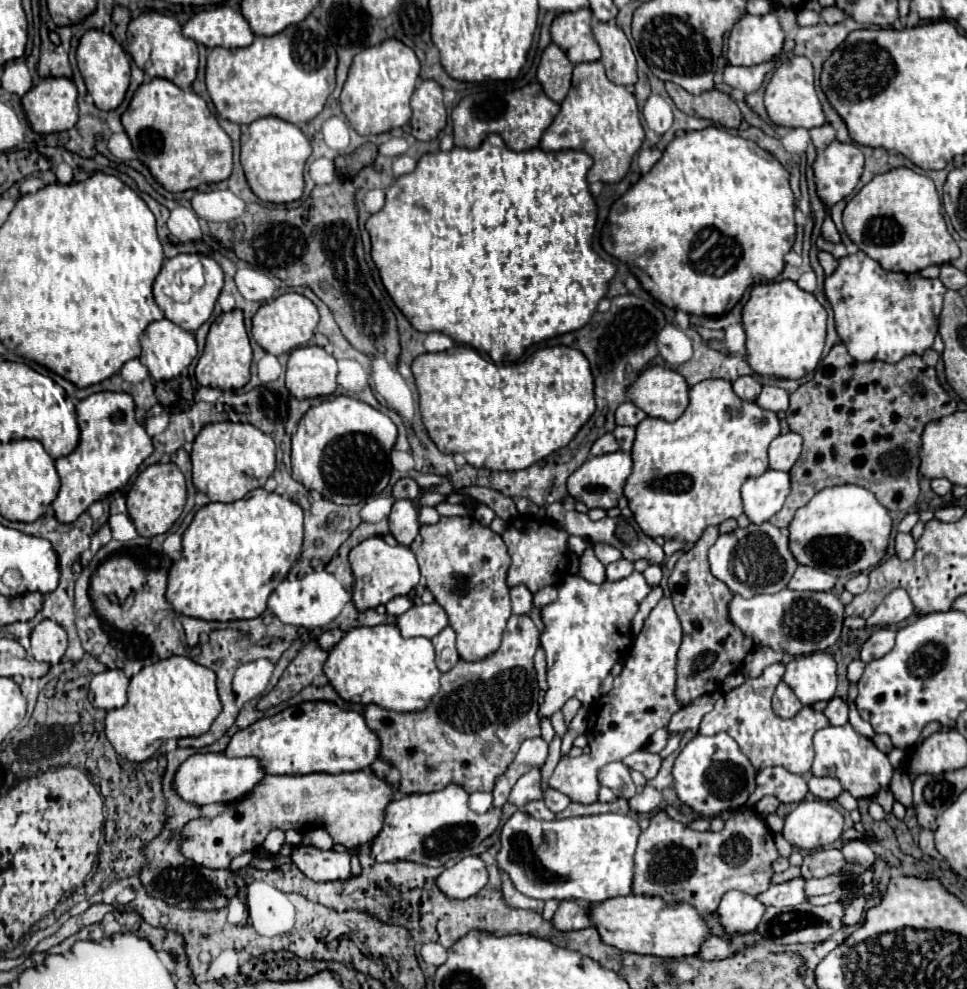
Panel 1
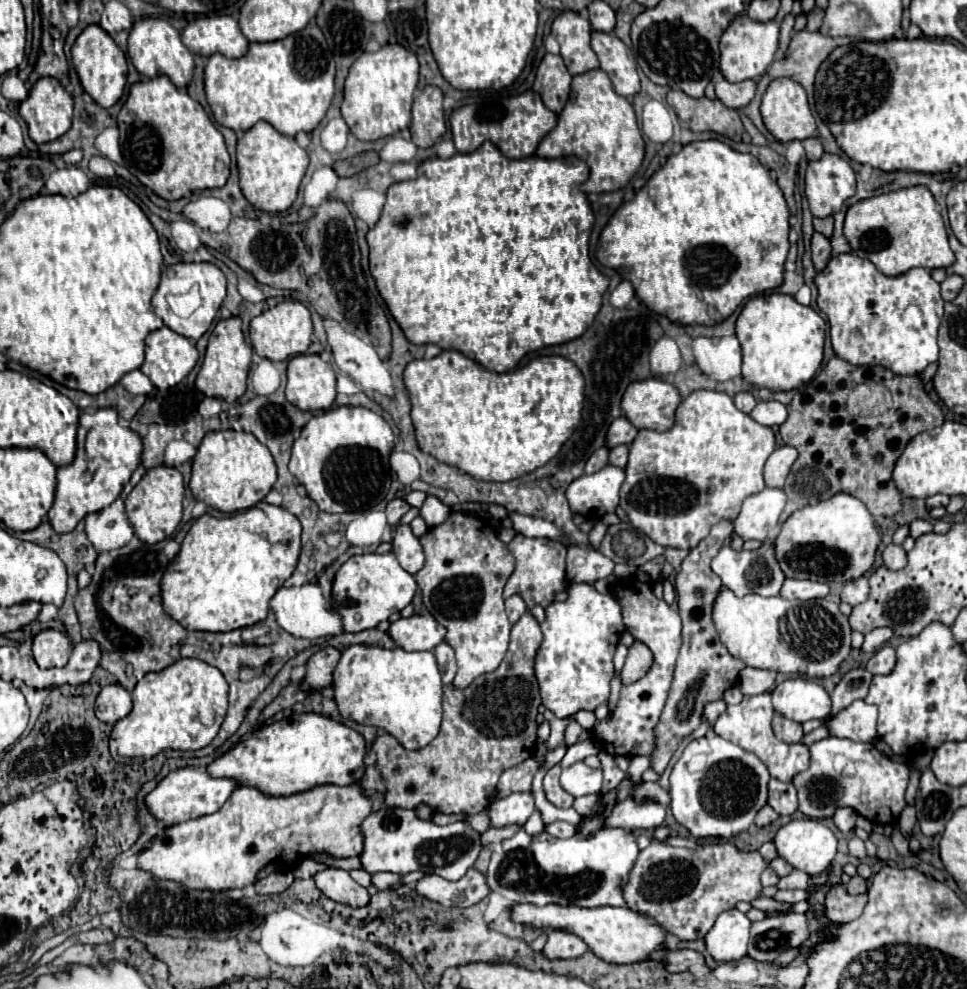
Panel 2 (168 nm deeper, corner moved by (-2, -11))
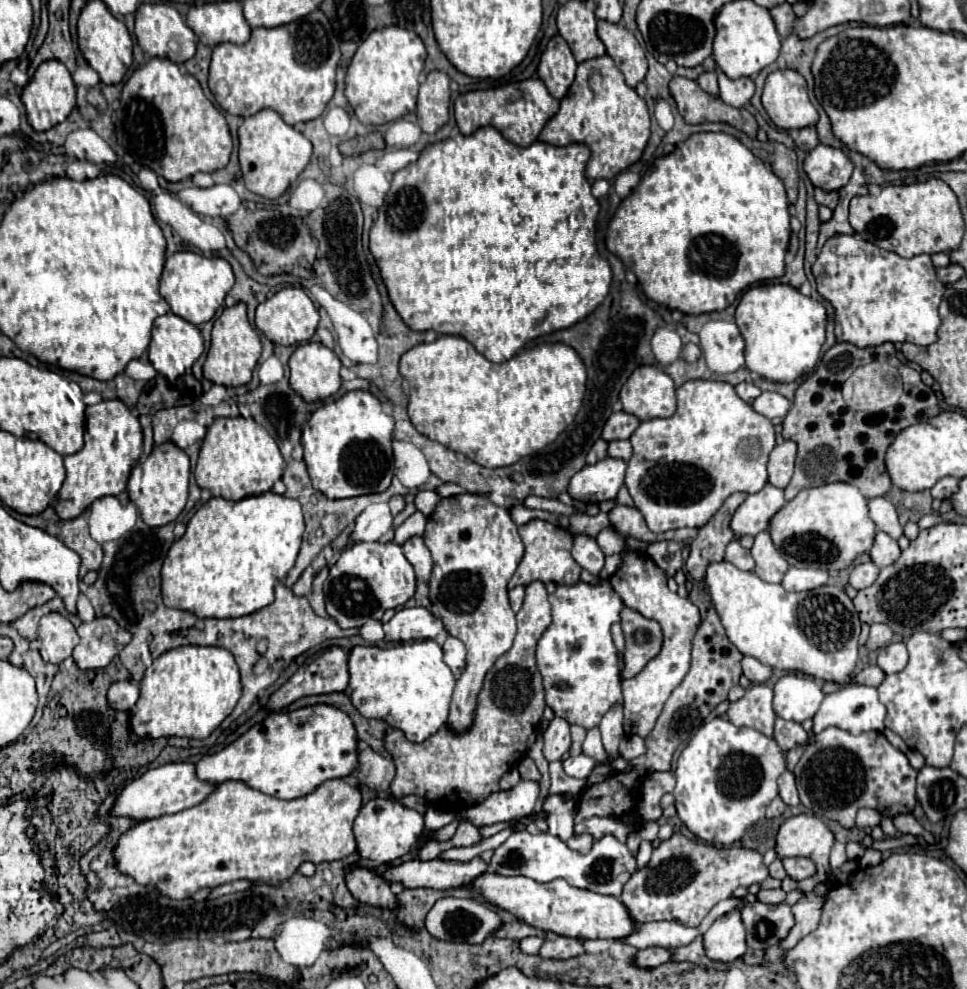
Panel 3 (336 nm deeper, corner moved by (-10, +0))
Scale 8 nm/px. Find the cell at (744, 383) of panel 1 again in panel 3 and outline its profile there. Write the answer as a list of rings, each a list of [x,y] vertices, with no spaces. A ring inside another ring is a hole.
[[[738,383],[738,385],[736,385],[736,393],[738,393],[746,403],[752,403],[762,391],[760,391],[756,385],[752,385],[752,383]]]

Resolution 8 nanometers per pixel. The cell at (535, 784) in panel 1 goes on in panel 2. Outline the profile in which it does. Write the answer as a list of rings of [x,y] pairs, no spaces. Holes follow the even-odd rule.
[[[516,792],[504,798],[492,800],[486,812],[488,812],[492,828],[504,828],[510,824],[526,824],[526,820],[534,812],[534,798],[530,792]]]

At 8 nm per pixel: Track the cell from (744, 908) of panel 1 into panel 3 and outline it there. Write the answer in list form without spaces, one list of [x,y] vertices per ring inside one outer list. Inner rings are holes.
[[[732,909],[718,917],[712,927],[702,935],[706,955],[716,961],[734,961],[740,959],[748,945],[746,945],[746,929],[742,923],[740,909]]]

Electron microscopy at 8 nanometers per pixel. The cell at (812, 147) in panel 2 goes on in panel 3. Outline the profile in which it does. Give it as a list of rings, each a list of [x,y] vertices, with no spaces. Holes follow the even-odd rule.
[[[804,127],[804,129],[798,129],[798,131],[792,131],[790,133],[792,135],[792,139],[794,139],[794,143],[796,143],[796,147],[800,147],[802,151],[812,151],[818,143],[820,143],[820,139],[818,139],[818,133],[816,133],[816,127]]]

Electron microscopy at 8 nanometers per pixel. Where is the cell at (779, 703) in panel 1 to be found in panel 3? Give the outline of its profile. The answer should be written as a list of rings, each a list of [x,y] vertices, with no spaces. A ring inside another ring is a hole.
[[[778,717],[778,719],[776,719],[776,729],[774,729],[774,739],[776,739],[776,743],[778,743],[784,751],[788,751],[788,749],[792,749],[792,747],[796,747],[796,745],[806,743],[808,733],[802,729],[800,723],[796,723],[796,721],[786,721],[786,719]]]

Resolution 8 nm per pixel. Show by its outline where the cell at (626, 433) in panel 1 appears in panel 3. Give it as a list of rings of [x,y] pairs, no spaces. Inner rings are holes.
[[[610,441],[608,455],[610,457],[618,457],[622,461],[628,461],[632,457],[632,445],[630,445],[630,441]]]

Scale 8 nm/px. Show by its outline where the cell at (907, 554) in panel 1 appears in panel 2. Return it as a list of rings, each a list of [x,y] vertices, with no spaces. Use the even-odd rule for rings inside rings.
[[[888,544],[882,552],[882,560],[888,570],[900,570],[906,566],[906,552],[902,550],[902,546]]]

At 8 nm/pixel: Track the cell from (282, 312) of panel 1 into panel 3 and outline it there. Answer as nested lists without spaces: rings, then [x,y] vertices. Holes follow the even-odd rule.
[[[284,287],[270,299],[258,305],[256,309],[256,327],[274,343],[274,345],[298,345],[304,341],[310,341],[316,327],[318,327],[320,315],[314,307],[312,299],[306,295],[304,289],[296,287]]]

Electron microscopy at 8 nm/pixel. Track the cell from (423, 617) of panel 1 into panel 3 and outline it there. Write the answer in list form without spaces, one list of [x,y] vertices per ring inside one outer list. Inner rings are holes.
[[[424,607],[400,609],[396,615],[384,623],[386,641],[412,641],[412,639],[434,639],[444,631],[440,617],[432,615]]]

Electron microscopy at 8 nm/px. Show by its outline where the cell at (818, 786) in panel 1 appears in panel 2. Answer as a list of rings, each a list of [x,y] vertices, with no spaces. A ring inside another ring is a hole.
[[[838,808],[834,814],[834,824],[840,832],[850,832],[856,826],[856,818],[858,814],[852,808]]]

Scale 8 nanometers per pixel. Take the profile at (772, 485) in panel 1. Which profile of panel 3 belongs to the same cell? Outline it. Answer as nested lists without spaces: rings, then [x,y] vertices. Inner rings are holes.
[[[770,483],[764,485],[762,491],[748,495],[746,501],[736,509],[732,517],[732,531],[736,539],[740,535],[758,535],[770,527],[770,519],[786,505],[784,489],[778,489]]]

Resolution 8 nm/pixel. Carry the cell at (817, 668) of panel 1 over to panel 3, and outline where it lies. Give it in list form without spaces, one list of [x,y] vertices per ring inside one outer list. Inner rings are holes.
[[[786,673],[774,685],[774,711],[778,717],[802,723],[816,715],[824,697],[822,681],[800,673]]]

